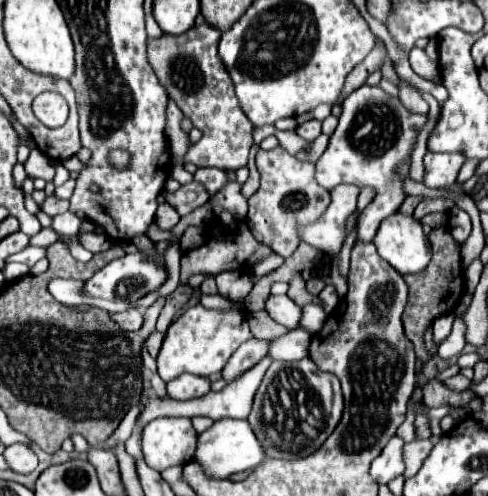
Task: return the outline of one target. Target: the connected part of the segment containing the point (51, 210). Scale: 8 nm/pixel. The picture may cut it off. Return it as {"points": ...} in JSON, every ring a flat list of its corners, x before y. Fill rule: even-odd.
{"points":[[49,196,45,202,43,202,43,212,47,216,57,216,57,214,63,214,69,210,69,202,67,200,59,200,55,196]]}

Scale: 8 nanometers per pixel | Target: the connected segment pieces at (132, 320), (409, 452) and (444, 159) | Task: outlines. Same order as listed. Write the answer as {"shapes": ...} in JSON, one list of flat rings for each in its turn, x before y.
{"shapes":[[[127,310,121,314,113,314,113,320,119,324,121,330,138,331,143,325,143,314,139,310]],[[409,442,409,444,405,444,405,448,403,448,405,466,407,466,405,474,403,474,405,480,419,472,419,468,421,468,425,456,429,456,429,452,431,452,431,442]],[[427,152,423,158,423,164,425,164,423,184,429,188,441,188,441,186,453,184,457,180,457,174,463,162,465,158,461,158,461,154]]]}

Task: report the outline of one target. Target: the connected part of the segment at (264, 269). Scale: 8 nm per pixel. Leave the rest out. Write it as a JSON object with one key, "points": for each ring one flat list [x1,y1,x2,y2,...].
{"points":[[275,252,269,254,269,258,265,258,265,262,261,262,261,266,257,266,257,270,253,270,253,274,251,274,251,282,261,280,265,274,277,270,283,262,285,262,285,258,281,258,279,254,275,254]]}

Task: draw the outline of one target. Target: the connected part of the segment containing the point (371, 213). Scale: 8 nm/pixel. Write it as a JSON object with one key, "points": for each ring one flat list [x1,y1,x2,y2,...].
{"points":[[361,86,343,102,339,126,333,132,325,154,317,162,317,182,323,188,333,188,335,182,371,182,377,190,375,200,359,214,357,240,371,242,379,230,381,220,395,214,405,200,401,178,393,172,395,166,409,158,417,132,425,126,427,116,411,114,403,108,399,98,391,98,379,86]]}

